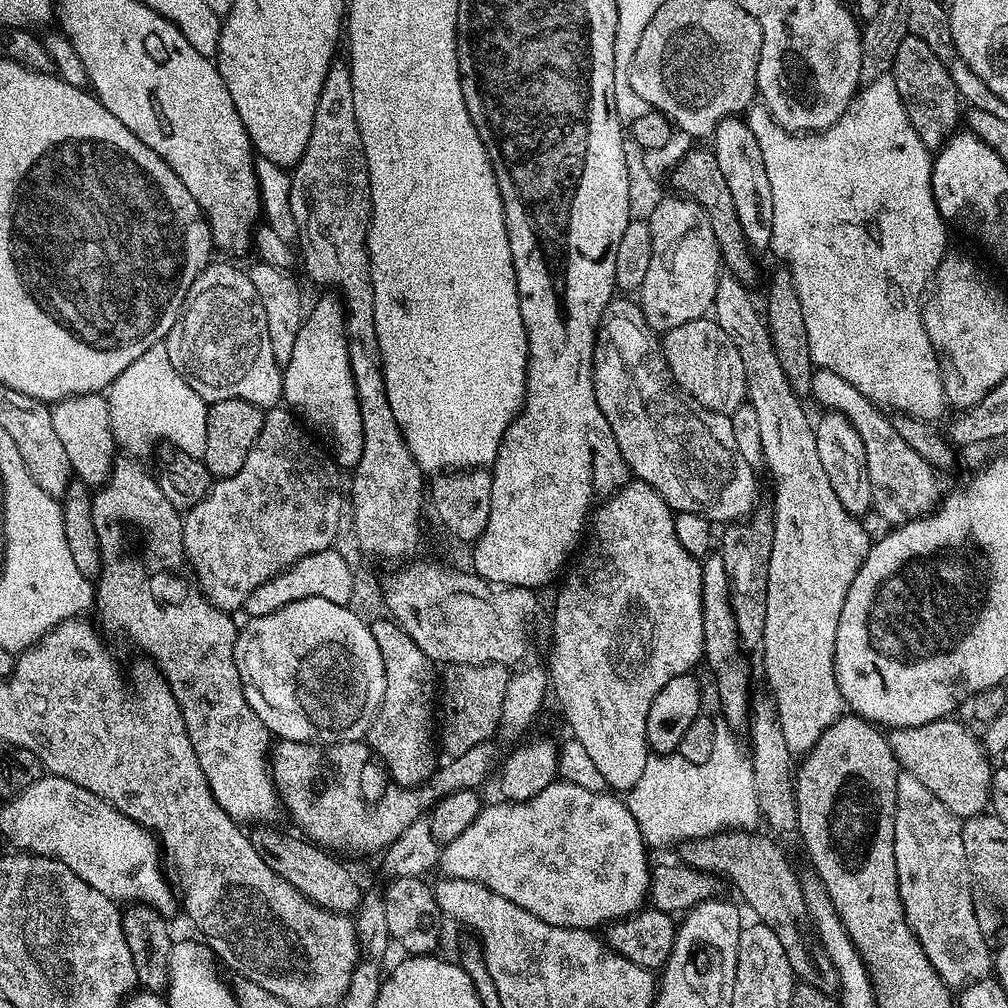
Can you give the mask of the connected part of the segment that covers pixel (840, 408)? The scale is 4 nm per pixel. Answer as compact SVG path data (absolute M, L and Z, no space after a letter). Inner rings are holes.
M816 368L813 371L810 396L821 404L821 409L841 412L854 426L854 430L858 430L862 444L866 446L872 508L888 526L917 520L937 507L942 496L940 484L936 481L937 470L928 464L926 458L922 458L918 450L912 449L899 437L893 421L888 416L884 417L885 413L867 396L829 368Z

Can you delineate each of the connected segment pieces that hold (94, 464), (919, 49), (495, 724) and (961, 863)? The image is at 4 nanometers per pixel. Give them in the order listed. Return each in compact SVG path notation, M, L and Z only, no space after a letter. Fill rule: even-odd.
M99 392L68 396L65 400L55 401L51 405L51 411L55 433L66 450L73 473L87 486L103 485L112 461L118 455L118 445L112 437L107 399Z
M910 34L902 38L898 45L898 54L894 54L890 74L894 78L894 86L898 86L900 107L906 110L906 118L910 118L914 134L922 138L928 149L939 150L957 127L956 119L962 116L960 91L954 86L954 78L950 78L950 70L946 70L942 58L938 58L938 54L934 54L934 50L930 50L922 38Z
M450 664L443 669L438 708L444 711L444 725L439 725L438 740L442 748L444 743L449 757L466 754L466 750L474 750L483 740L497 735L509 675L502 664Z
M903 770L898 774L896 787L894 862L904 917L942 982L946 982L949 989L960 990L975 980L985 979L993 971L994 956L974 914L972 875L966 862L966 846L962 846L961 821L953 812L946 810L946 806L942 806L942 802L938 802L938 798L934 798L934 794L930 794L930 790L926 790L926 786L914 778L914 774Z

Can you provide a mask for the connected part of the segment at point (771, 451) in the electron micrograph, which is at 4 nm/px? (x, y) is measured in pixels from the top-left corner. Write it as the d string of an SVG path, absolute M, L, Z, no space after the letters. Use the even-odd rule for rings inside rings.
M723 273L718 282L715 302L712 309L717 324L722 326L730 340L738 348L743 369L746 373L748 402L754 408L759 423L760 439L765 467L772 472L774 480L774 546L770 550L770 578L766 590L766 626L764 627L764 672L776 701L776 709L786 737L786 746L793 757L807 756L826 734L834 722L845 715L844 696L838 690L836 681L836 639L842 618L842 602L850 590L850 582L858 574L870 547L868 532L842 506L834 488L823 469L819 457L817 436L813 421L809 420L802 408L801 397L793 390L792 384L778 363L777 352L773 348L767 323L758 314L756 306L747 290L749 288L733 273Z

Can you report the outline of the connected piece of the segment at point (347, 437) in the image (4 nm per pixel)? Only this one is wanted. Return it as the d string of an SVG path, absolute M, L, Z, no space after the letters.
M324 296L313 308L309 307L300 323L298 338L294 338L294 354L290 354L290 362L282 368L282 400L324 435L323 443L330 449L337 469L352 470L362 458L362 414L350 370L348 331L344 325L346 313L343 303L332 296Z

